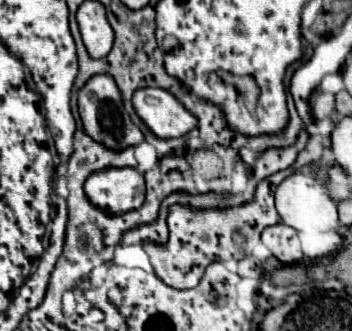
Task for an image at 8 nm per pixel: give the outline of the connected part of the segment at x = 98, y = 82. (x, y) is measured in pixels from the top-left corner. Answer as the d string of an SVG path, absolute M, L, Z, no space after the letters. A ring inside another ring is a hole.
M109 73L93 75L79 89L79 115L81 115L81 121L83 121L87 135L91 135L95 141L99 141L111 149L125 149L125 147L137 145L145 139L141 129L131 121L129 113L125 111L121 91Z

